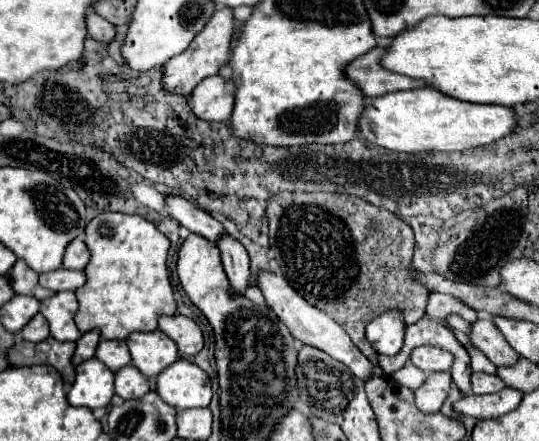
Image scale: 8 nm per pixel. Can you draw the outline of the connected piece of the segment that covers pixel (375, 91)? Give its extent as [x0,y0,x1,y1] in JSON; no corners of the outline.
[344,46,424,98]

